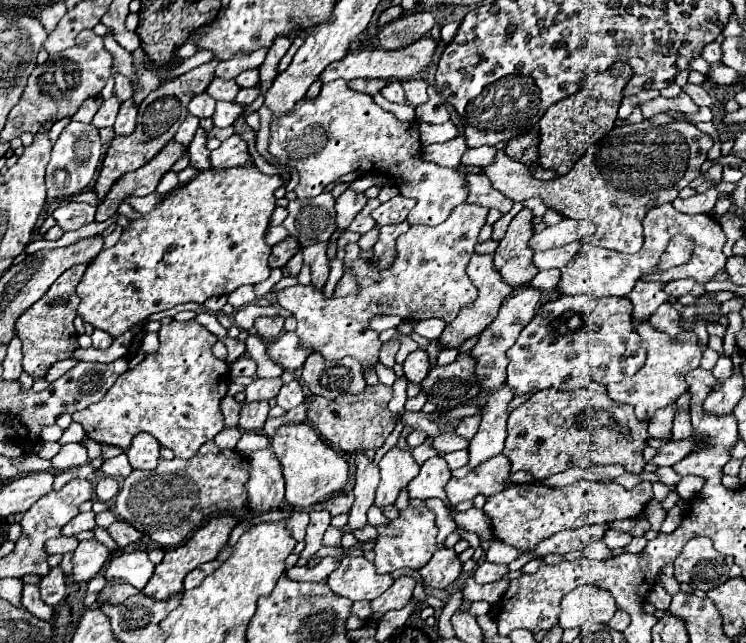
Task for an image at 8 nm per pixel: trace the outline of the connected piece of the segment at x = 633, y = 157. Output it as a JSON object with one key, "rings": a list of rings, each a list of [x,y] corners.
{"rings":[[[642,120],[638,124],[612,128],[598,144],[588,148],[568,174],[556,180],[540,182],[532,178],[530,166],[510,160],[502,150],[494,156],[492,164],[482,168],[482,174],[490,178],[494,190],[514,202],[540,196],[548,208],[566,218],[592,220],[596,224],[594,236],[602,236],[602,248],[636,254],[644,244],[644,214],[654,206],[678,198],[678,192],[700,176],[700,166],[712,144],[714,142],[694,124],[652,124]]]}

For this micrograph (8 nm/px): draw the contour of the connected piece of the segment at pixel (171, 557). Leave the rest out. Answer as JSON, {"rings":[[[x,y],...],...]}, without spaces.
{"rings":[[[220,516],[220,518],[212,518],[210,522],[206,522],[204,526],[200,526],[182,546],[174,548],[174,550],[168,550],[164,554],[164,560],[156,566],[154,570],[154,576],[148,580],[146,588],[142,592],[146,592],[150,598],[156,598],[156,600],[164,600],[176,592],[182,592],[182,580],[188,572],[192,572],[194,568],[198,568],[200,564],[204,562],[210,562],[210,560],[216,560],[216,556],[222,552],[222,548],[226,546],[228,538],[230,538],[230,532],[232,528],[238,524],[238,518],[234,516]]]}

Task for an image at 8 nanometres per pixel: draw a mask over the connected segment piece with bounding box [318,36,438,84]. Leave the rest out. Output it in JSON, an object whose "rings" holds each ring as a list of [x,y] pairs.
{"rings":[[[424,36],[420,42],[416,42],[414,46],[406,46],[404,50],[360,50],[360,52],[350,52],[346,54],[346,58],[332,62],[332,66],[328,66],[328,70],[324,70],[324,74],[320,74],[320,82],[332,82],[332,80],[354,80],[354,78],[380,78],[380,80],[408,80],[420,72],[424,72],[430,62],[432,56],[438,48],[438,40]]]}

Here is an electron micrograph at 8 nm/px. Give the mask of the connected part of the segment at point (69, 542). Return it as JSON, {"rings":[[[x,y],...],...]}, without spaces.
{"rings":[[[58,536],[58,538],[52,538],[46,542],[44,550],[48,554],[66,554],[66,552],[74,552],[78,546],[78,540],[76,538],[66,538],[66,536]]]}

